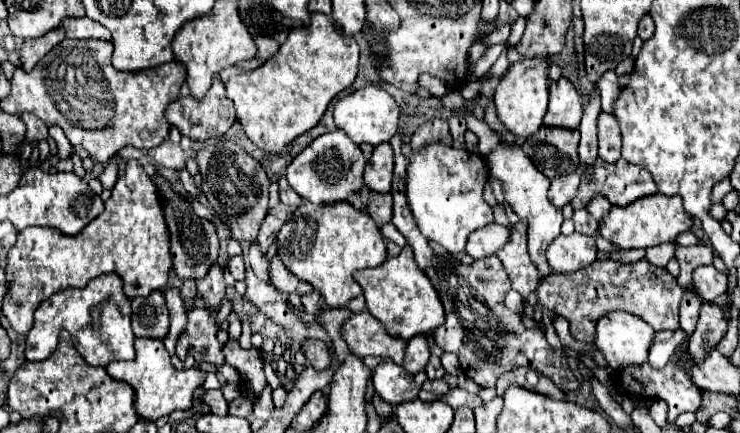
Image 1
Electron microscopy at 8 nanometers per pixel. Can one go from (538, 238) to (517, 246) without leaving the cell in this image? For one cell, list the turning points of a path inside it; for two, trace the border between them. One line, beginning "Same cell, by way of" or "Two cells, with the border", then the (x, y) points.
Two cells, with the border (520, 219), (527, 219), (528, 253), (531, 262), (535, 265), (536, 271), (538, 271), (539, 276), (542, 279)

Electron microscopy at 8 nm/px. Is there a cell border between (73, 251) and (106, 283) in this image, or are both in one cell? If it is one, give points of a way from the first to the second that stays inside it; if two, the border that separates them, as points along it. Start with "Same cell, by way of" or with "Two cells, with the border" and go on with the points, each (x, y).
Two cells, with the border (58, 292), (65, 290), (65, 288), (85, 288), (97, 276), (116, 272), (121, 277), (121, 280), (123, 280), (123, 290), (130, 299)

